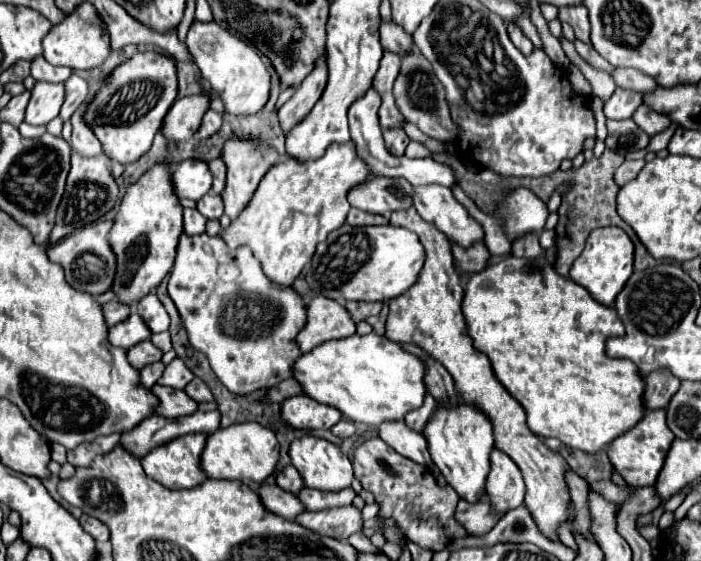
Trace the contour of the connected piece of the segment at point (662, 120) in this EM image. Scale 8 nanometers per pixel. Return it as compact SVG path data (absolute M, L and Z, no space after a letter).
M640 105L638 111L632 115L632 119L638 123L638 127L642 127L650 137L654 137L656 133L664 131L672 121L664 115L664 113L658 113L654 109L650 109L648 105Z

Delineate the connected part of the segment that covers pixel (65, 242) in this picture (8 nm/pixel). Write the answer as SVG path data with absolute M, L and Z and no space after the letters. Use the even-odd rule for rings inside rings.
M104 221L104 223L94 223L66 239L62 239L58 245L50 245L48 247L48 257L52 261L58 261L62 267L66 267L66 277L68 281L78 287L78 289L86 289L90 291L92 295L100 295L104 293L106 289L112 287L112 279L116 275L116 255L106 239L108 231L112 229L112 221ZM82 253L94 253L102 259L104 263L104 275L102 275L102 281L98 283L96 287L96 281L92 281L92 287L86 287L86 283L82 285L82 281L78 281L76 285L76 275L74 275L74 261L82 255Z

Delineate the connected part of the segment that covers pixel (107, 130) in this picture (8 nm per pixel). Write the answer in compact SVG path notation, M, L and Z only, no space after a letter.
M156 51L136 53L120 63L102 83L100 91L86 105L84 123L94 131L102 143L104 155L122 165L138 161L152 145L154 133L160 129L162 119L178 93L174 59Z

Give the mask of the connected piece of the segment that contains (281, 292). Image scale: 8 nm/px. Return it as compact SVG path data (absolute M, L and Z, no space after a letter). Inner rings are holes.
M184 233L178 243L176 263L170 271L168 295L180 313L192 347L208 357L212 371L228 387L228 391L248 395L258 389L270 389L294 375L294 363L302 357L296 337L306 325L306 299L294 287L282 287L270 281L250 247L230 249L220 235L210 237L206 233ZM224 273L236 273L236 277L226 279Z

